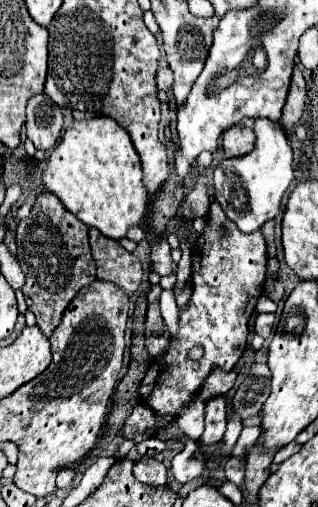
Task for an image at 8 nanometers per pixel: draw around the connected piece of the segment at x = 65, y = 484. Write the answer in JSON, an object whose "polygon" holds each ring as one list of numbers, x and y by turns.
{"polygon":[[61,469,57,475,57,487,59,489,69,489,75,479,75,469]]}

